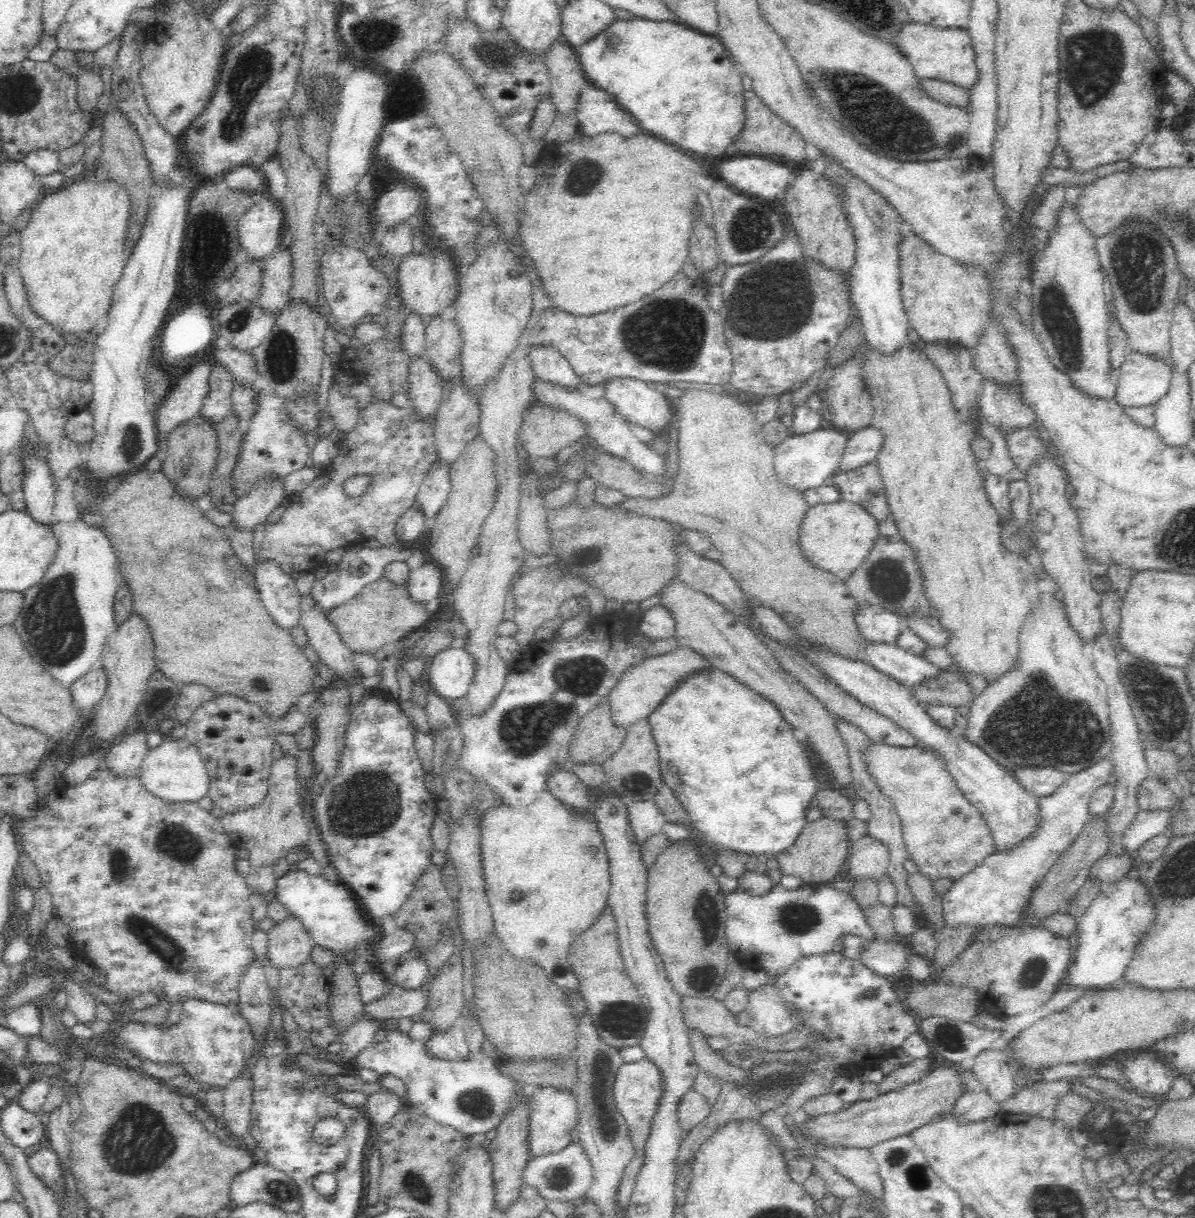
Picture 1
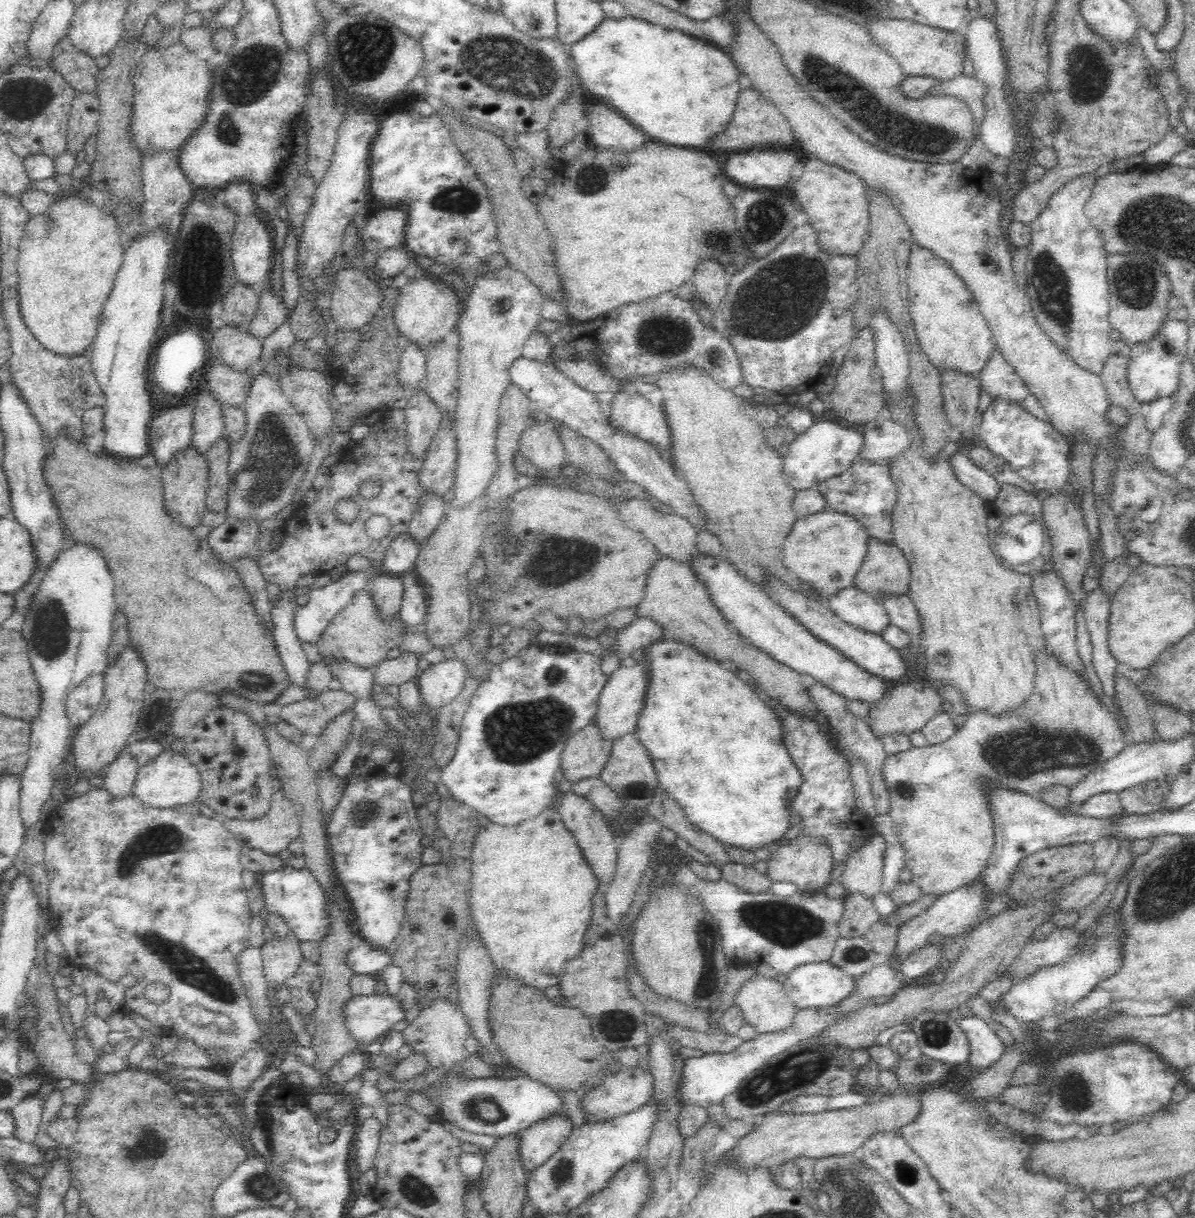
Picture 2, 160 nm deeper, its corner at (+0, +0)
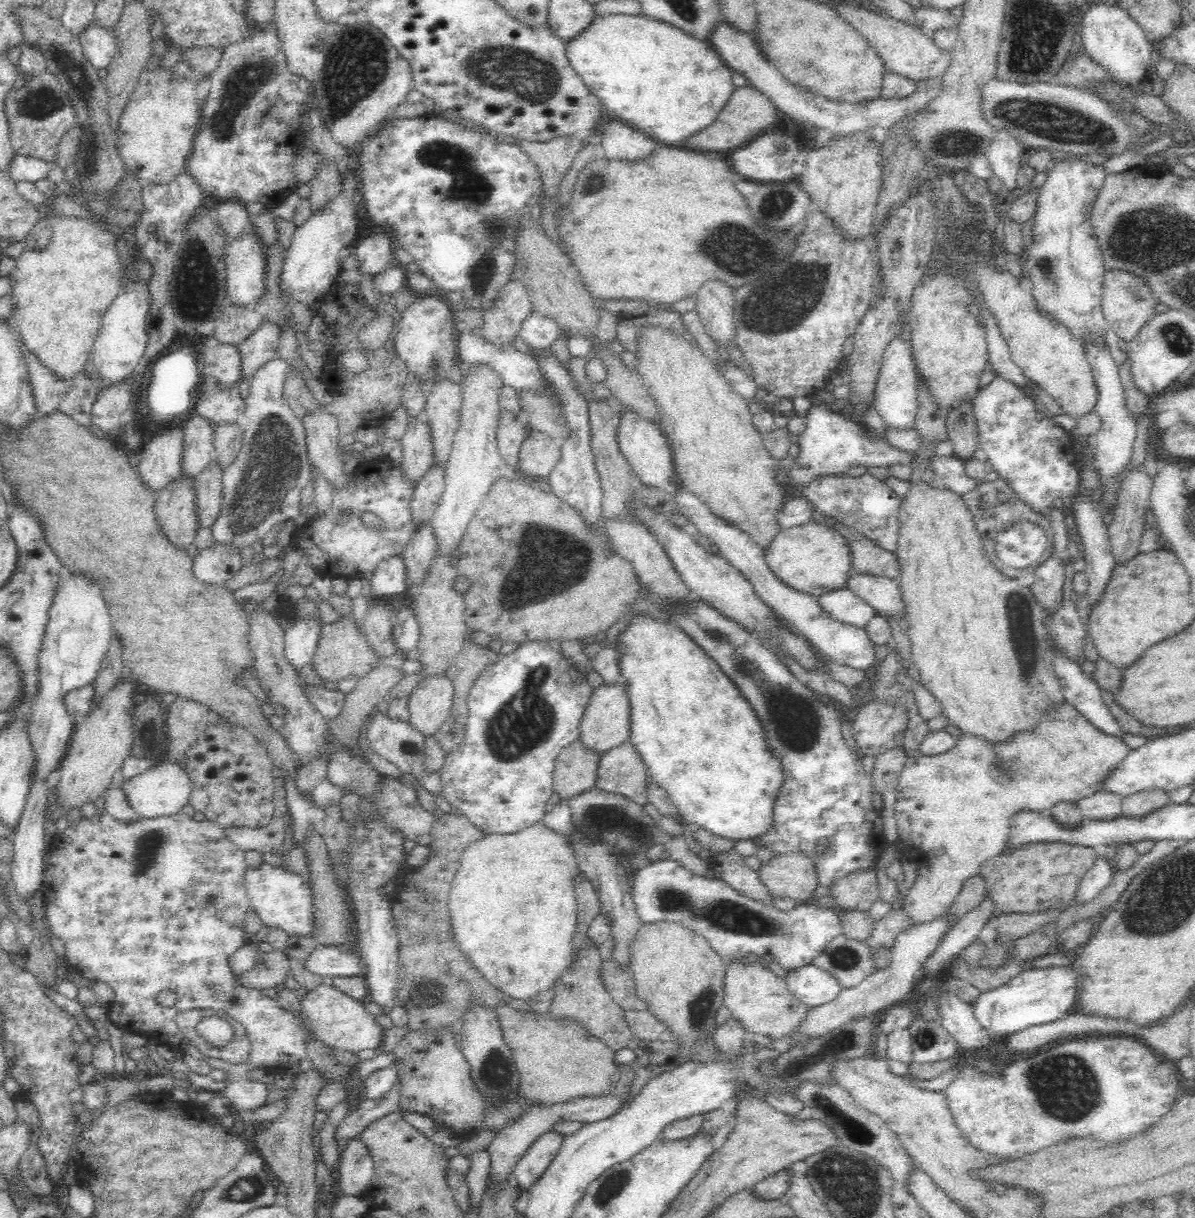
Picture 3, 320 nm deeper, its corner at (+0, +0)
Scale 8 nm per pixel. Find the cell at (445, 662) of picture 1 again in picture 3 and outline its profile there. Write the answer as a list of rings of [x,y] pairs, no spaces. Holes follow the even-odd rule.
[[[446,672],[424,675],[410,694],[412,726],[430,737],[449,715],[454,700],[454,683]]]

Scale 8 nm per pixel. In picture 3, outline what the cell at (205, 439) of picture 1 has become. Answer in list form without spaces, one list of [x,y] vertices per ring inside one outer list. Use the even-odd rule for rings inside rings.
[[[181,473],[157,492],[156,520],[166,537],[180,547],[192,544],[200,527],[194,480],[195,477]]]

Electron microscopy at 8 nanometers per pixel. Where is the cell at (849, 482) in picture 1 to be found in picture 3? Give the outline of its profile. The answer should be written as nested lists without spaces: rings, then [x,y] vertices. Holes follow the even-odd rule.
[[[867,471],[860,476],[822,476],[808,486],[799,488],[798,493],[810,500],[816,513],[832,518],[835,524],[850,527],[856,533],[878,541],[878,545],[888,551],[896,550],[899,520],[898,511],[901,497],[888,486],[888,483]]]

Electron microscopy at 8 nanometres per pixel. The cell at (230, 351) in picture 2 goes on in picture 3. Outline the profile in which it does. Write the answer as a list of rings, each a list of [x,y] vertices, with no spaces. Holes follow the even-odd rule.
[[[218,344],[210,352],[214,354],[214,362],[212,366],[202,368],[202,377],[215,377],[221,386],[237,385],[243,376],[240,348],[234,344]]]

